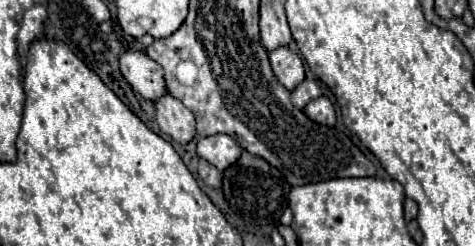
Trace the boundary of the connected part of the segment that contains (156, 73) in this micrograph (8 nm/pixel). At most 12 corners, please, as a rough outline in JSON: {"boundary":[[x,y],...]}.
{"boundary":[[125,52],[119,66],[145,100],[167,94],[165,72],[145,52]]}

